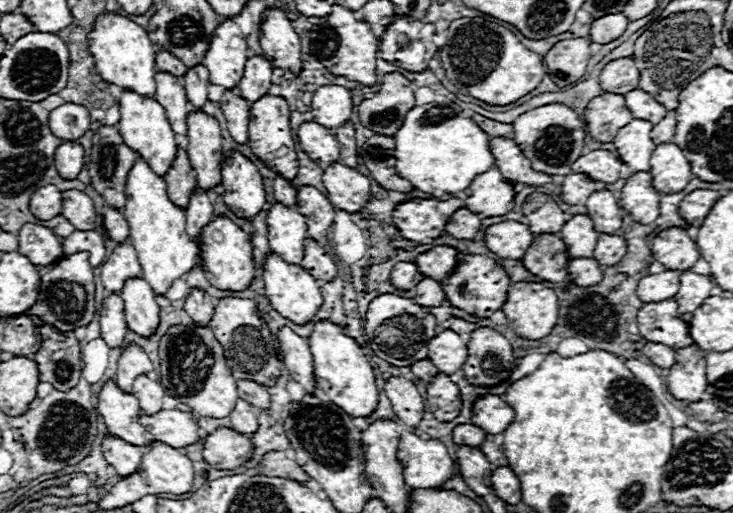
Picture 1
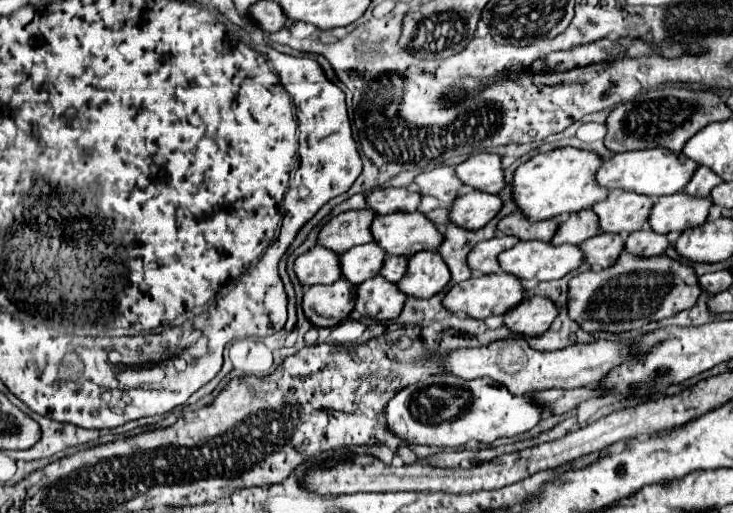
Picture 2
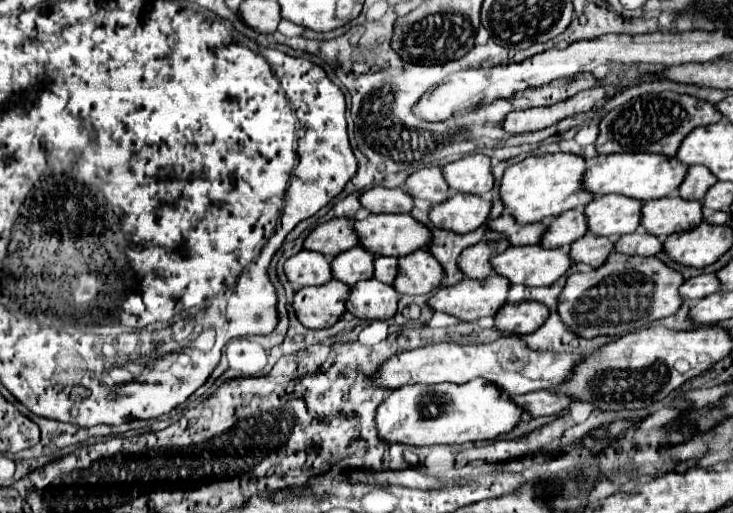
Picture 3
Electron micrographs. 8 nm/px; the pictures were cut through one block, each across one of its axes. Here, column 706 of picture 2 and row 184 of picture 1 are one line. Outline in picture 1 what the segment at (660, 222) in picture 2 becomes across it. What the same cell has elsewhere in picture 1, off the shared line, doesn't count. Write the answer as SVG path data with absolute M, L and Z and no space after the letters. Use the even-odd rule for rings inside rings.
M202 110L188 114L188 158L202 190L220 184L220 162L224 158L222 134L216 118Z

